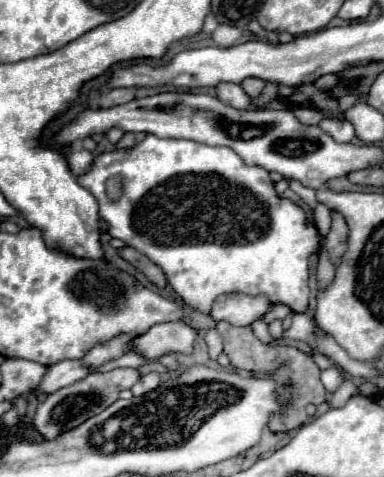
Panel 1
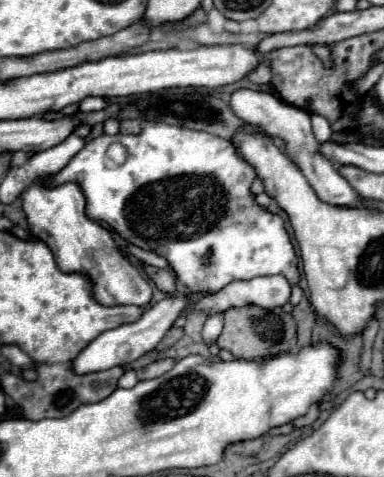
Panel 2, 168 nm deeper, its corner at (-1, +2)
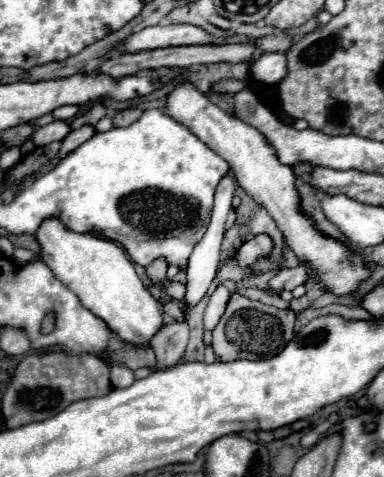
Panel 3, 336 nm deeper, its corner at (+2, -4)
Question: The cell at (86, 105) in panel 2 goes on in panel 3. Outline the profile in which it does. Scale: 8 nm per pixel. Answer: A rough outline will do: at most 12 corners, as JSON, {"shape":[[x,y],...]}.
{"shape":[[58,106],[52,110],[56,120],[72,120],[78,106]]}

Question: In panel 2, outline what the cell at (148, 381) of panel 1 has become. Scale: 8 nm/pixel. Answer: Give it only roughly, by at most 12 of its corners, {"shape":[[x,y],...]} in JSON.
{"shape":[[171,358],[157,360],[137,372],[139,380],[153,380],[171,370]]}

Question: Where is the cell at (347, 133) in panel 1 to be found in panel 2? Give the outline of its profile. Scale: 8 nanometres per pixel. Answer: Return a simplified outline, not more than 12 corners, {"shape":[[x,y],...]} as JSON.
{"shape":[[313,114],[313,132],[319,142],[333,134],[331,124],[323,116]]}

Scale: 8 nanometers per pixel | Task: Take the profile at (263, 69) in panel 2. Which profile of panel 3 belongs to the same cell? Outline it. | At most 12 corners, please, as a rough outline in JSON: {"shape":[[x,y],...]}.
{"shape":[[272,52],[252,62],[252,74],[278,84],[286,74],[286,54]]}

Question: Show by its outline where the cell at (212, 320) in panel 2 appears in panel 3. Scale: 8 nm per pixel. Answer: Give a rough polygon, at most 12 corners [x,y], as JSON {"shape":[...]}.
{"shape":[[224,284],[210,296],[204,310],[204,328],[212,330],[230,298]]}

